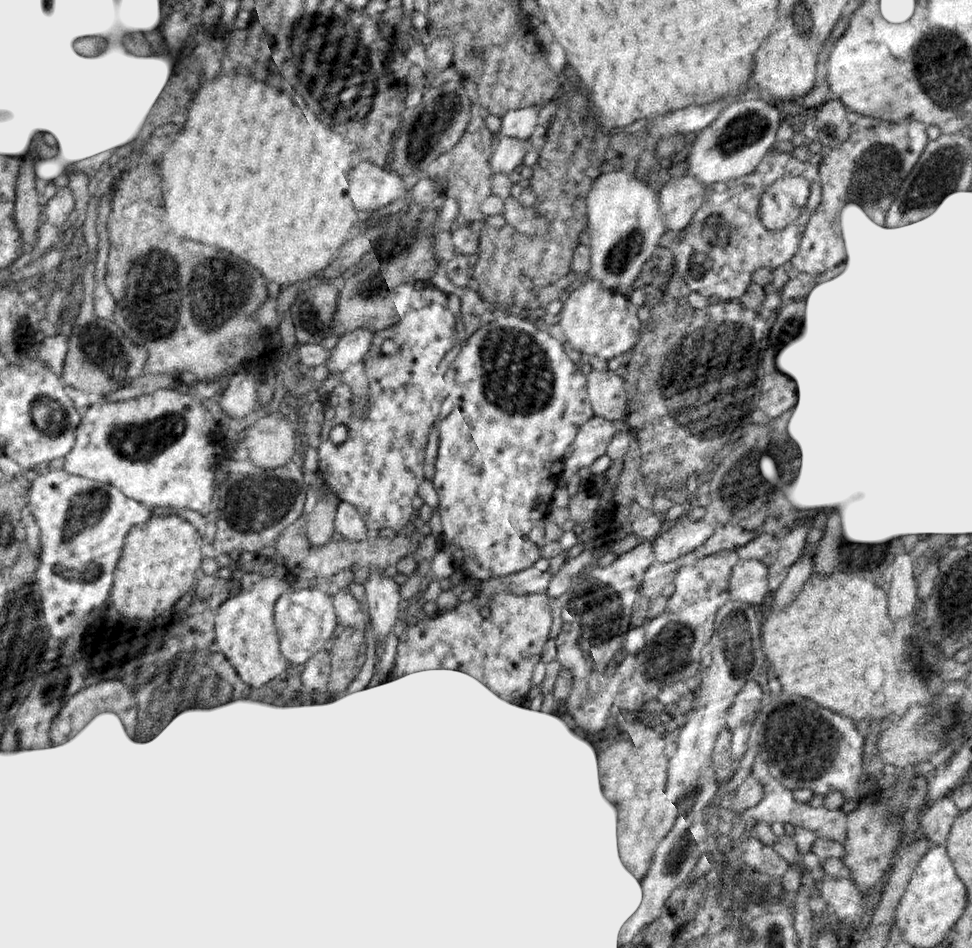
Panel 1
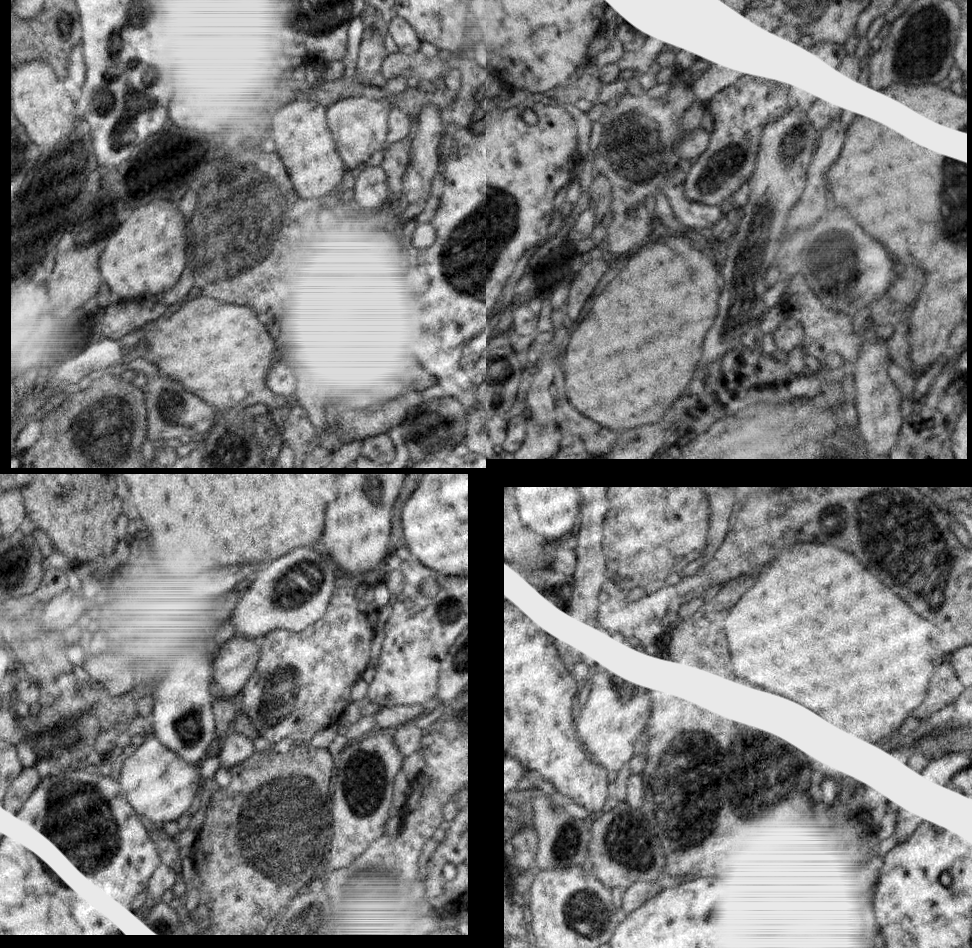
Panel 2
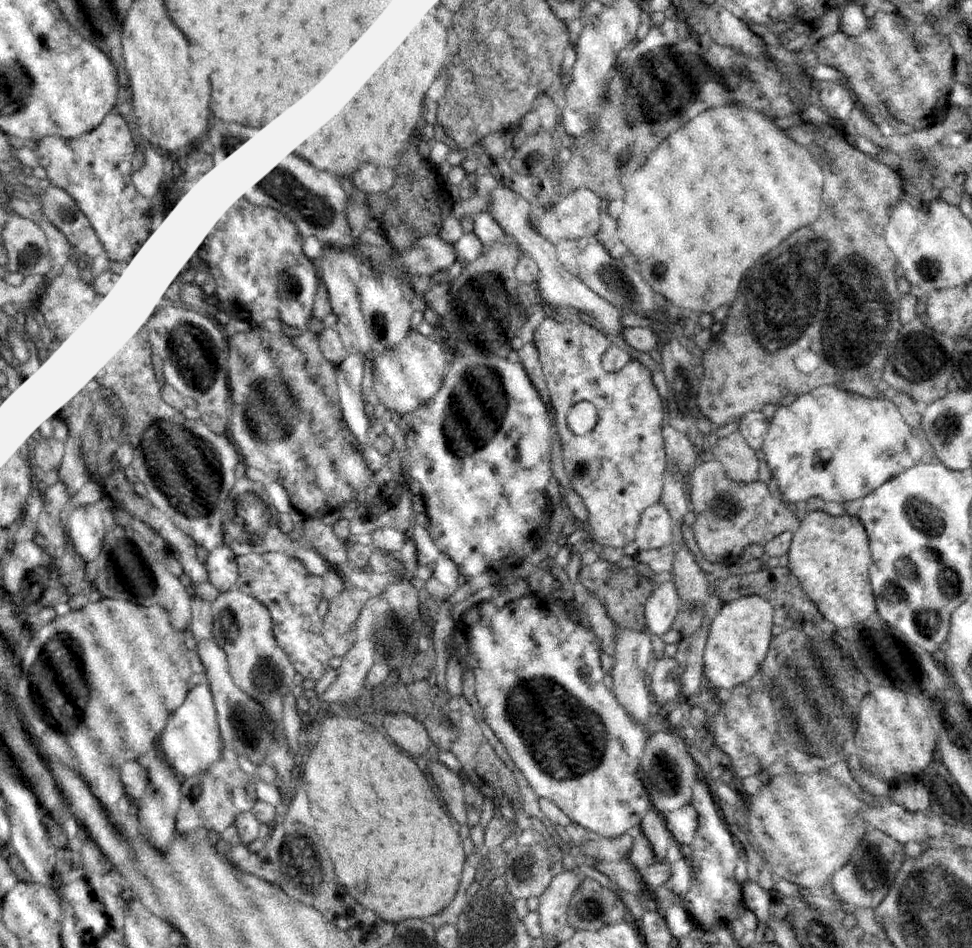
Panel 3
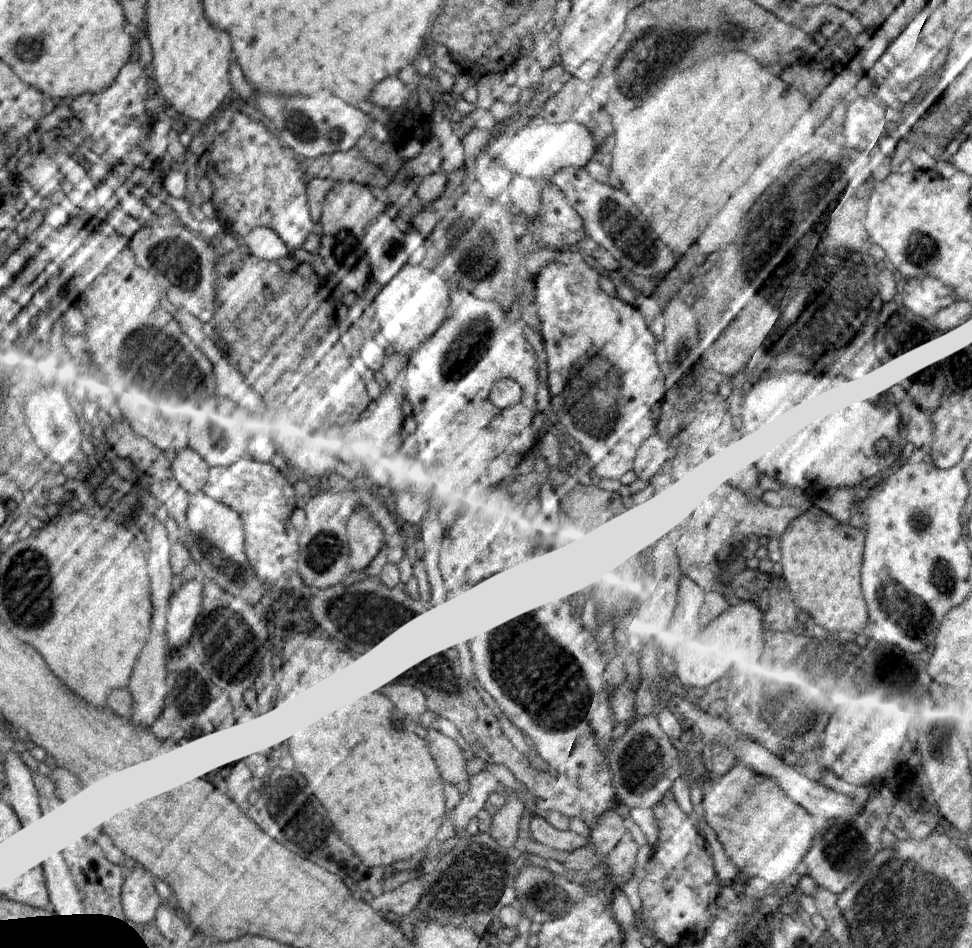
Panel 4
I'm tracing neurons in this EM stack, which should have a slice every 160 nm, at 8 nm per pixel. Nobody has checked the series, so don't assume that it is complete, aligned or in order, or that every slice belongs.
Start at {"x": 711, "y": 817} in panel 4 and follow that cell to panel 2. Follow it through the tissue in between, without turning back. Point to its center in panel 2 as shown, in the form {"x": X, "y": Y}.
{"x": 222, "y": 354}

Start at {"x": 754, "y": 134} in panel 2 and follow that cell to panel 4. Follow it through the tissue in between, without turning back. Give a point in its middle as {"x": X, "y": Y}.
{"x": 262, "y": 499}

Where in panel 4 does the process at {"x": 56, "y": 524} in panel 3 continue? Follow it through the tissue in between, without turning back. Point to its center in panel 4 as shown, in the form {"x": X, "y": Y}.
{"x": 12, "y": 452}

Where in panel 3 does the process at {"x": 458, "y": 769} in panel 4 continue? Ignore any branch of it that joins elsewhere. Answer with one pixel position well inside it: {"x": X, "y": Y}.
{"x": 448, "y": 783}

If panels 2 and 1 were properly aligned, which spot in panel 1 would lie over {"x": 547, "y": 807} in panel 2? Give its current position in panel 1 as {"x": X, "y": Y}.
{"x": 5, "y": 318}

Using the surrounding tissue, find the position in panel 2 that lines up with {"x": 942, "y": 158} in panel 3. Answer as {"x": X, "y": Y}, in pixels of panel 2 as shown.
{"x": 611, "y": 613}

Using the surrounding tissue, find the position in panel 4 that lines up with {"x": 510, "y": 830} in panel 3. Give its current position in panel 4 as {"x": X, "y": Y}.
{"x": 496, "y": 784}

